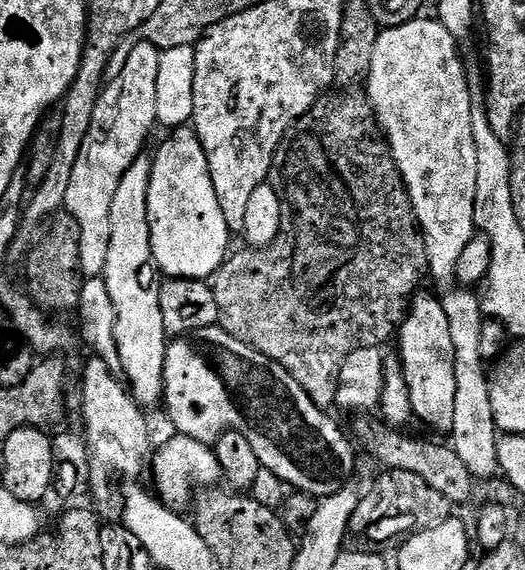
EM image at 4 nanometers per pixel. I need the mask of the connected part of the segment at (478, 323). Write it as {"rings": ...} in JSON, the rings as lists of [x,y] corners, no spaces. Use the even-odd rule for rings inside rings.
{"rings":[[[455,287],[455,292],[441,297],[444,315],[448,317],[448,330],[452,330],[452,346],[456,350],[456,415],[448,434],[454,452],[460,454],[464,466],[475,481],[485,482],[499,475],[498,438],[500,431],[493,420],[487,361],[480,354],[480,330],[484,323],[481,302],[473,291]]]}

